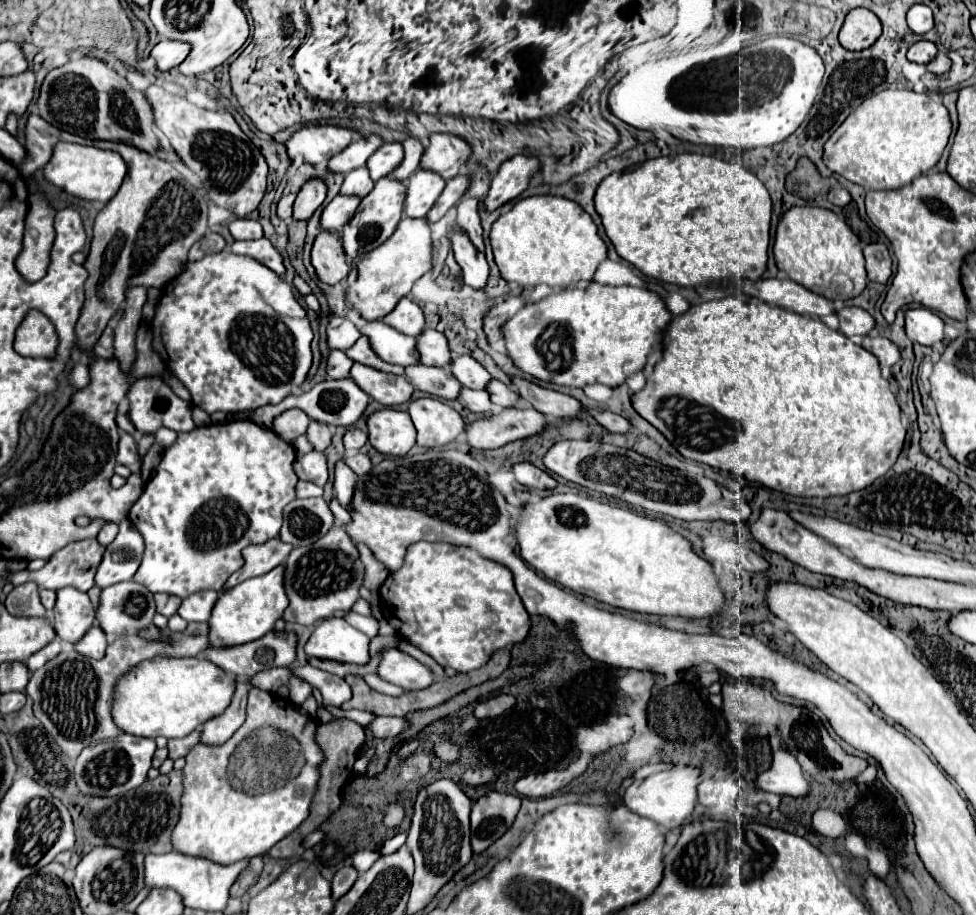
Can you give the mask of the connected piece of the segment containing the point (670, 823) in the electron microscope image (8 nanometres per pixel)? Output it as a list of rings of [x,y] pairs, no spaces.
[[[677,765],[677,767],[665,769],[665,771],[653,773],[645,779],[633,781],[629,785],[629,789],[625,791],[623,799],[625,799],[625,805],[633,813],[659,823],[665,829],[673,829],[673,827],[679,827],[693,813],[693,807],[697,803],[697,785],[701,781],[699,777],[701,777],[701,771],[697,767]]]

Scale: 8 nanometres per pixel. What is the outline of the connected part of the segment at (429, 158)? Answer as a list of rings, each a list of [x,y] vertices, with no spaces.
[[[431,135],[431,143],[421,157],[419,169],[429,169],[447,181],[457,175],[469,155],[471,147],[467,147],[463,139],[455,139],[455,135]]]

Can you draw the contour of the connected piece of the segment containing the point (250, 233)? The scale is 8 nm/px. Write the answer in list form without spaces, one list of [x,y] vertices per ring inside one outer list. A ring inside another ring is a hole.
[[[235,219],[229,225],[229,231],[231,231],[233,239],[259,239],[259,237],[263,237],[261,225],[253,219]]]

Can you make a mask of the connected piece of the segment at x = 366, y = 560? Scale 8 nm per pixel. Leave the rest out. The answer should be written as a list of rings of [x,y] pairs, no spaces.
[[[357,545],[359,547],[359,553],[361,553],[361,559],[363,559],[363,565],[367,567],[367,579],[365,579],[365,587],[369,589],[379,589],[383,585],[383,581],[387,579],[389,575],[389,569],[375,559],[373,551],[367,547],[367,545]]]

